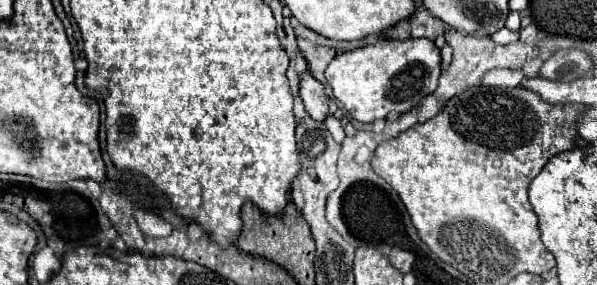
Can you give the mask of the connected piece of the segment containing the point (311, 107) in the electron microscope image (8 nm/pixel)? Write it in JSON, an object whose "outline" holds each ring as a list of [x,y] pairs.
{"outline":[[[309,71],[301,73],[301,79],[299,79],[299,95],[301,95],[303,103],[305,103],[307,113],[313,119],[323,121],[325,115],[327,115],[327,109],[329,109],[325,87]]]}

